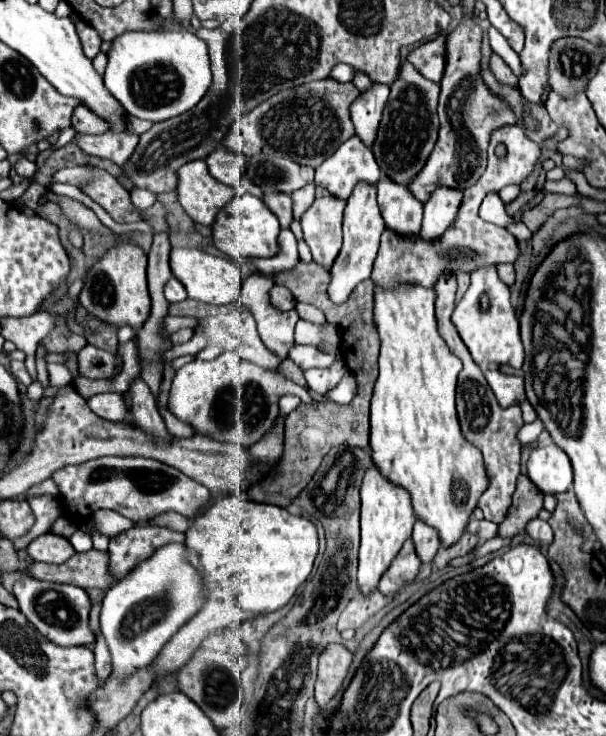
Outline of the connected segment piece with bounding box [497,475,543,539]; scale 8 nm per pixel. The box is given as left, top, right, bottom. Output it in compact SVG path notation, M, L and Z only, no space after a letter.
M521 475L517 481L517 491L513 495L513 503L499 523L497 535L503 539L511 539L515 533L523 531L527 521L535 517L543 509L543 493L531 483L527 475Z

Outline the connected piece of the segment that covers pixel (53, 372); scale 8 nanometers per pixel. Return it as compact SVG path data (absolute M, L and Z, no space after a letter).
M48 363L47 371L49 374L50 386L65 386L72 383L71 372L63 364Z

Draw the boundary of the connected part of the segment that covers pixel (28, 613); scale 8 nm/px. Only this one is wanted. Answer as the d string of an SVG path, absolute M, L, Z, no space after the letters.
M23 577L15 583L13 595L19 601L21 613L49 641L63 645L63 647L91 645L95 641L95 635L91 633L91 627L89 627L91 601L89 601L89 595L81 587L61 585L61 583L51 583L51 581L39 581L33 577Z

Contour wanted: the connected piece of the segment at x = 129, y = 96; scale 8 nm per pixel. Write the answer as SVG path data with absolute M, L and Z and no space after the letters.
M131 31L123 33L111 51L105 69L105 87L139 119L167 121L193 109L211 85L207 43L191 31Z

